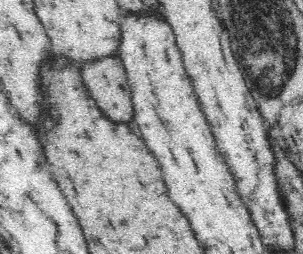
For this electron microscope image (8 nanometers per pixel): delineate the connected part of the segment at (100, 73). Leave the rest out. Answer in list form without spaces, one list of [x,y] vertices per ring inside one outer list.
[[[119,53],[117,58],[83,64],[81,76],[89,94],[109,120],[117,124],[129,124],[133,120],[130,86]]]

